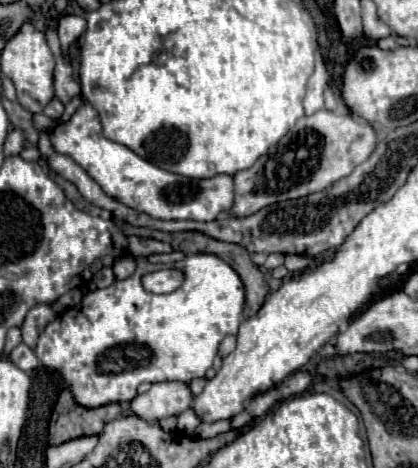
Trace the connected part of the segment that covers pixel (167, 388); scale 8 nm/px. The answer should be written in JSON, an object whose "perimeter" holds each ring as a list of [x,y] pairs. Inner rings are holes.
{"perimeter":[[[166,381],[154,383],[146,393],[132,399],[132,411],[144,419],[162,419],[184,413],[192,403],[192,391],[188,383]]]}

